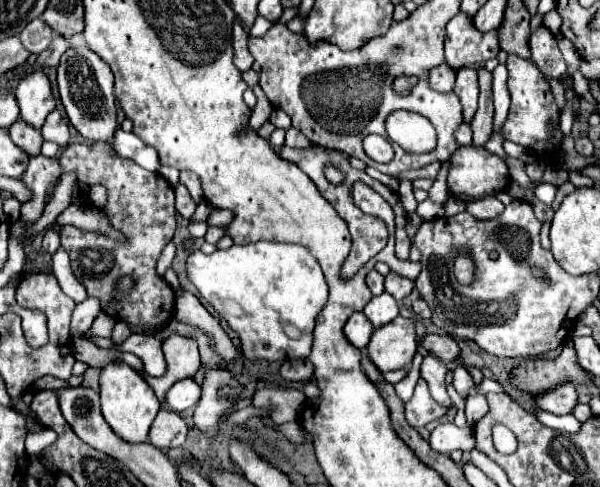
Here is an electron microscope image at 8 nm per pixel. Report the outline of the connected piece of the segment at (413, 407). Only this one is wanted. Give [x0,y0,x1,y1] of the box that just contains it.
[405,378,447,428]

